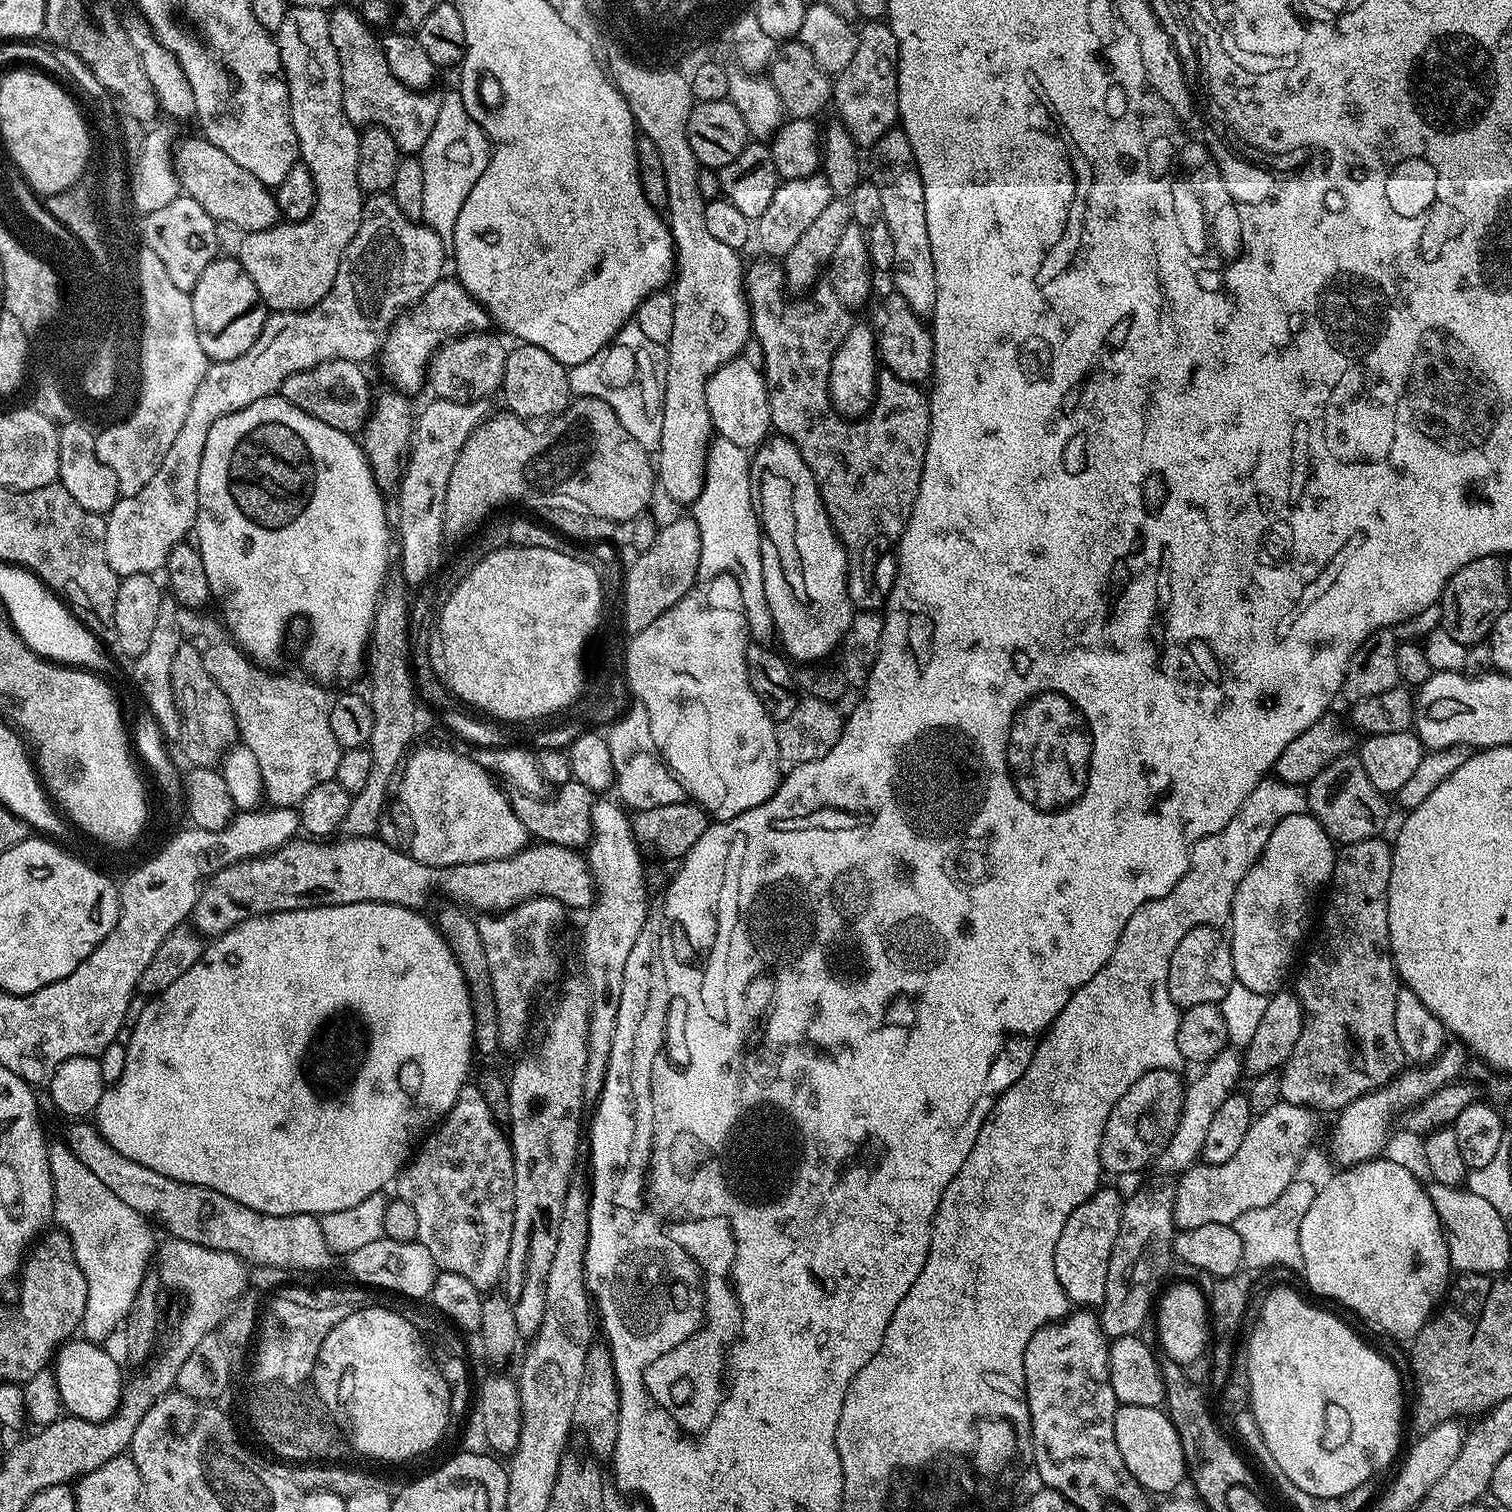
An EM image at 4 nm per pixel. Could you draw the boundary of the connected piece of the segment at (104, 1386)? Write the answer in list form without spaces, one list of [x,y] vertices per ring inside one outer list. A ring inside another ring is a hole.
[[[72,1338],[61,1344],[54,1353],[54,1375],[60,1391],[60,1403],[67,1415],[83,1420],[105,1420],[118,1410],[126,1380],[123,1375],[120,1377],[115,1358],[99,1343]]]

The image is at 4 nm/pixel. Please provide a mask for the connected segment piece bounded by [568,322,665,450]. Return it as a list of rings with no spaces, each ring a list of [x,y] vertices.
[[[630,322],[594,358],[571,365],[568,374],[569,389],[577,397],[606,402],[622,422],[622,426],[642,447],[659,449],[664,413],[664,370],[658,345],[646,338],[635,322]]]

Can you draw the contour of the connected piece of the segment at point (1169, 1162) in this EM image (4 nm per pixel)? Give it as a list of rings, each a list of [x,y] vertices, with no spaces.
[[[1229,1046],[1217,1054],[1209,1064],[1203,1065],[1201,1072],[1204,1073],[1193,1084],[1189,1083],[1185,1087],[1180,1119],[1177,1120],[1175,1128],[1171,1129],[1166,1143],[1158,1153],[1158,1165],[1160,1164],[1164,1172],[1183,1174],[1197,1163],[1210,1121],[1214,1118],[1218,1106],[1222,1106],[1222,1102],[1226,1102],[1226,1098],[1237,1091],[1236,1083],[1239,1082],[1240,1075],[1245,1075],[1246,1065],[1243,1055],[1235,1047]]]

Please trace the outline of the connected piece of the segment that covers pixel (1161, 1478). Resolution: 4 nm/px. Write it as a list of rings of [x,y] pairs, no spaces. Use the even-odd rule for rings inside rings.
[[[1120,1404],[1114,1418],[1114,1438],[1118,1442],[1122,1462],[1126,1462],[1126,1470],[1130,1470],[1130,1474],[1143,1486],[1145,1492],[1172,1494],[1183,1480],[1185,1483],[1186,1465],[1182,1442],[1163,1407]]]

